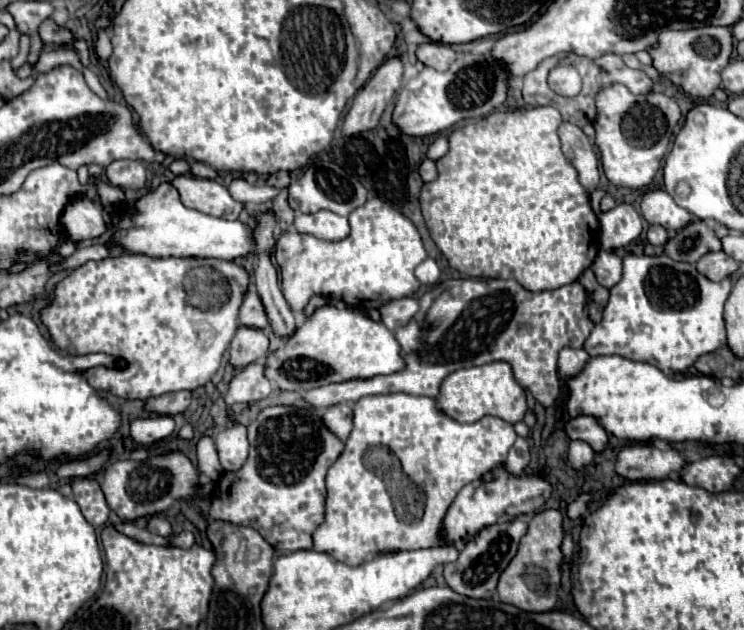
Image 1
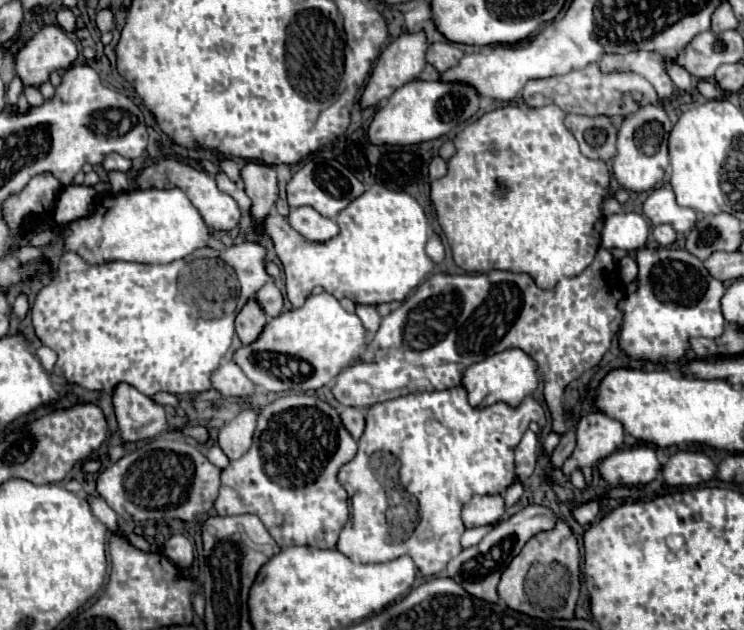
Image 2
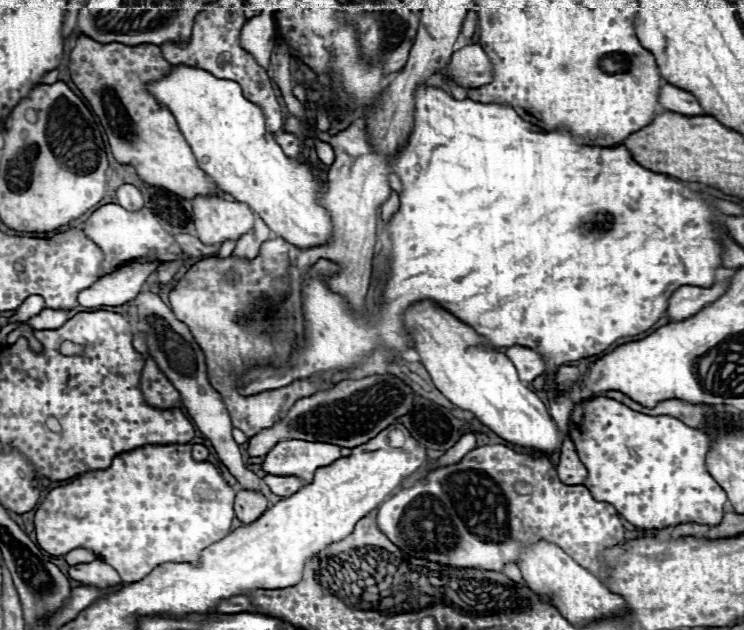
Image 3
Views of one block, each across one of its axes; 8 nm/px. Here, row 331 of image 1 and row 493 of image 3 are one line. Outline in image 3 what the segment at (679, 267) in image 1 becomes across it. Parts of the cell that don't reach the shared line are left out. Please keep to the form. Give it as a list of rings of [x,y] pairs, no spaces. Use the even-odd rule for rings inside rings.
[[[598,396],[574,406],[570,414],[568,436],[576,444],[576,452],[590,472],[586,488],[594,494],[596,500],[612,504],[618,510],[618,514],[624,516],[636,528],[660,530],[684,522],[708,526],[720,524],[724,516],[724,504],[728,498],[726,492],[716,484],[716,480],[706,470],[706,454],[710,452],[712,442],[704,430],[690,428],[666,414],[648,416],[612,398]]]

